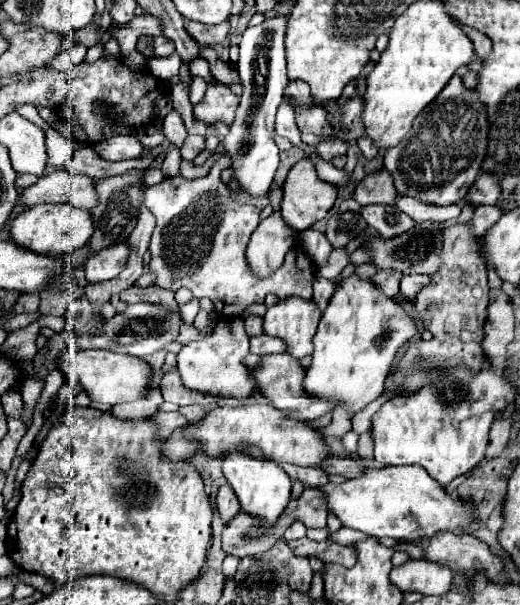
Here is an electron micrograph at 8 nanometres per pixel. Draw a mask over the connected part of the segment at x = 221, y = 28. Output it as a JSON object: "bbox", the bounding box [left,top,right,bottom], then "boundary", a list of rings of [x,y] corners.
{"bbox":[185,20,229,46],"boundary":[[[229,20],[219,24],[219,26],[203,26],[197,22],[185,22],[187,32],[199,42],[199,46],[213,46],[213,44],[223,44],[225,38],[229,36]]]}

